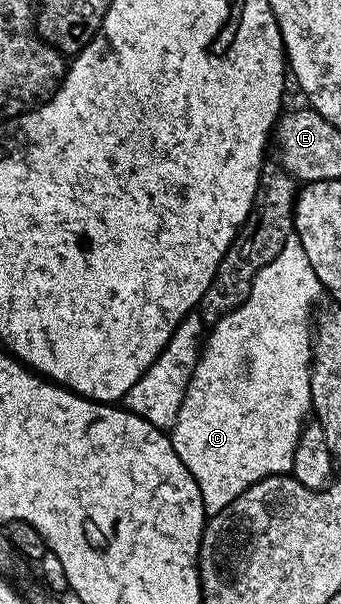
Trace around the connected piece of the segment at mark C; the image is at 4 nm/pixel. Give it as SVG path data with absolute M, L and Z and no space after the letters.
M292 237L285 241L281 253L277 253L277 257L273 257L273 261L269 261L269 265L265 265L255 274L251 292L244 303L236 311L230 311L228 315L223 316L218 323L210 328L211 336L209 336L209 331L205 342L202 344L193 377L189 381L187 392L181 401L177 421L169 432L171 444L177 453L177 457L181 457L185 469L189 469L189 473L193 473L193 481L197 481L197 489L201 489L201 501L208 516L216 515L221 509L225 509L225 505L229 505L238 495L245 493L245 489L249 489L249 485L253 485L270 475L286 475L290 472L299 435L303 432L303 428L312 414L311 345L313 342L313 310L311 311L311 306L318 301L319 295L322 296L323 294L323 284L319 282L313 265L309 265L309 257L305 253L301 241L297 237Z

